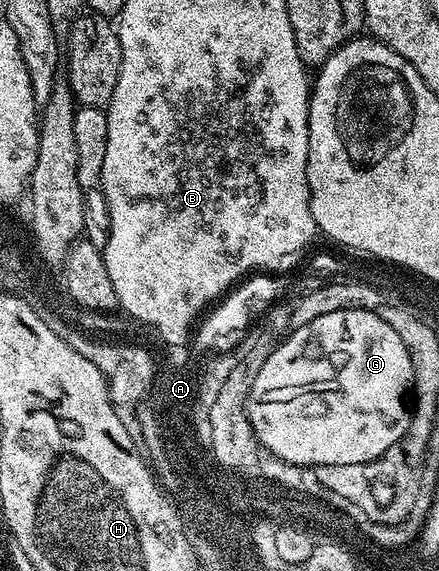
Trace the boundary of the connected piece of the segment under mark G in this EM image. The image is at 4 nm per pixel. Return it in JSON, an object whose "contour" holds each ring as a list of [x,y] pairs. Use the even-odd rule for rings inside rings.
{"contour":[[[340,307],[338,310],[332,314],[319,314],[318,318],[312,318],[312,322],[308,322],[304,326],[301,326],[300,329],[296,329],[294,332],[290,333],[282,342],[279,344],[276,350],[272,350],[272,354],[269,355],[267,360],[262,360],[260,363],[260,372],[256,376],[256,380],[252,382],[249,387],[249,395],[246,397],[245,410],[250,416],[250,424],[254,430],[256,438],[264,445],[272,454],[278,456],[282,460],[286,460],[290,464],[297,465],[307,465],[315,466],[318,464],[359,464],[360,462],[368,462],[369,460],[375,460],[381,456],[387,455],[391,451],[390,447],[397,445],[401,441],[403,434],[408,430],[411,409],[408,407],[408,400],[406,404],[406,392],[411,391],[412,385],[414,382],[414,370],[413,370],[413,358],[409,354],[409,350],[405,348],[404,342],[401,341],[399,334],[396,334],[395,330],[392,330],[392,327],[384,322],[384,319],[380,318],[377,314],[377,311],[370,311],[368,309],[358,309],[358,308],[343,308]]]}

